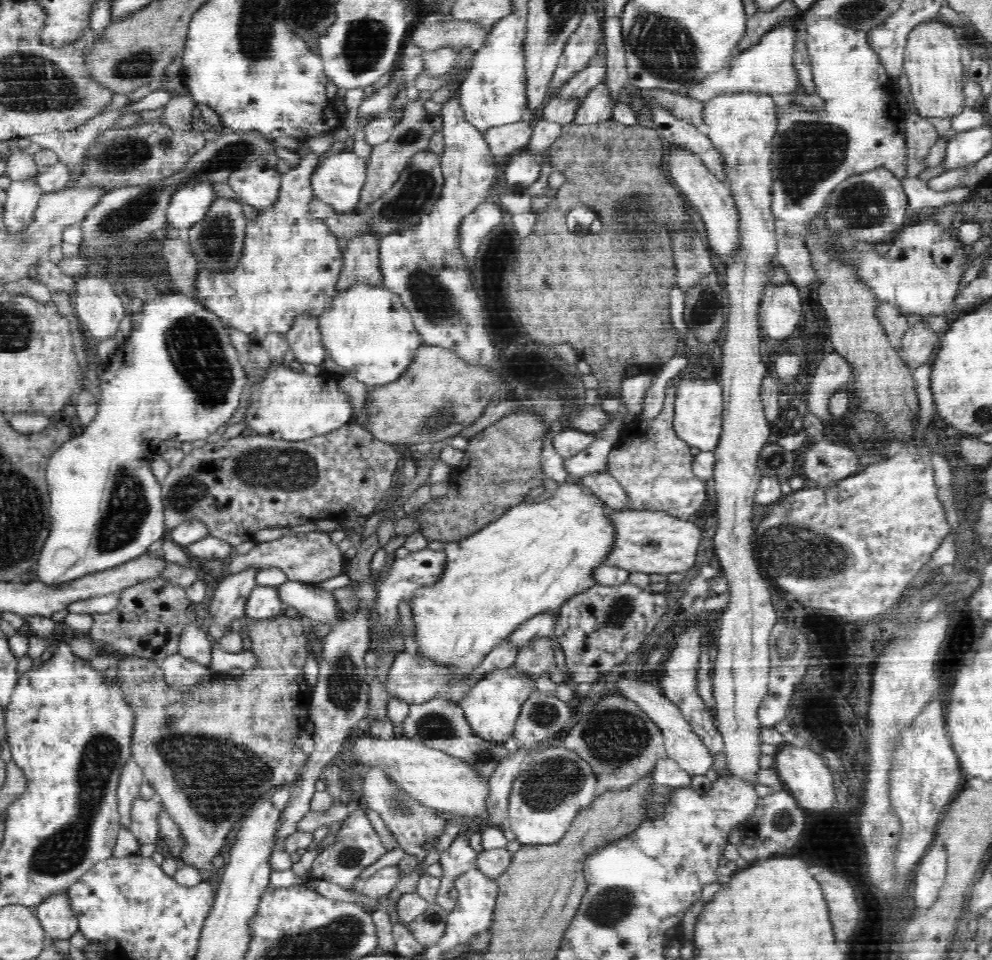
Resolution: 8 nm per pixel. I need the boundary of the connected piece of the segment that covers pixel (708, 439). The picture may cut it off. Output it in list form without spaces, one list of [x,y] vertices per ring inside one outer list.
[[[687,378],[678,386],[675,399],[674,430],[690,446],[701,451],[713,451],[718,446],[722,436],[724,414],[724,396],[722,385],[713,378]]]

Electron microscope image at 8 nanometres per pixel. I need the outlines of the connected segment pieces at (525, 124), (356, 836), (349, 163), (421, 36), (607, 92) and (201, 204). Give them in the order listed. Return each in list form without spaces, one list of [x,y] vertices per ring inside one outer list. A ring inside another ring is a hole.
[[[519,120],[493,127],[483,138],[488,143],[494,162],[501,163],[524,152],[534,131],[532,120]]]
[[[357,809],[344,818],[344,824],[340,829],[340,841],[335,846],[326,848],[311,864],[310,871],[314,873],[317,879],[328,880],[333,884],[342,886],[345,890],[361,887],[362,876],[366,868],[388,853],[381,842],[381,838],[368,820],[368,815],[364,809]]]
[[[337,151],[323,160],[311,173],[313,196],[324,201],[336,213],[354,213],[361,206],[361,192],[367,178],[367,162],[354,151]]]
[[[450,14],[443,17],[430,15],[413,24],[409,38],[425,51],[451,46],[468,48],[476,52],[486,44],[486,40],[490,38],[492,28],[493,25],[484,24],[480,21],[458,20]]]
[[[604,75],[596,86],[588,92],[586,98],[579,101],[575,112],[574,123],[590,124],[612,121],[614,106],[617,100],[612,95],[612,89],[608,84],[608,77]]]
[[[212,183],[180,188],[170,201],[168,223],[183,231],[191,229],[206,216],[208,207],[213,201],[212,196],[214,196]]]

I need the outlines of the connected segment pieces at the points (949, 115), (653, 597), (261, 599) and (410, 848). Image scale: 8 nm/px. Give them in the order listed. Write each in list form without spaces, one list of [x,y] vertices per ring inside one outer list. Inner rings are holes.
[[[942,19],[920,24],[908,35],[903,68],[909,80],[914,110],[924,118],[952,120],[969,106],[963,85],[964,66],[959,48],[960,38],[958,31]]]
[[[629,581],[624,582],[624,584],[617,585],[596,585],[593,586],[589,591],[577,594],[574,598],[570,599],[561,611],[561,619],[558,620],[557,626],[554,629],[554,634],[557,636],[557,639],[560,639],[560,645],[562,645],[562,650],[565,654],[565,662],[566,662],[566,670],[568,670],[568,674],[570,677],[570,681],[576,682],[576,684],[580,684],[580,682],[596,682],[602,678],[605,678],[606,673],[610,673],[612,668],[616,666],[616,664],[623,663],[626,660],[626,657],[630,652],[636,651],[640,646],[642,646],[642,642],[646,640],[649,635],[654,635],[660,630],[660,628],[656,628],[656,626],[663,626],[664,624],[656,624],[656,622],[661,622],[660,618],[663,616],[664,612],[667,611],[668,608],[668,599],[664,598],[662,593],[654,593],[649,589],[640,589],[636,585],[629,583]]]
[[[256,584],[250,591],[245,606],[247,622],[272,620],[281,612],[281,602],[278,600],[274,587],[270,586]]]
[[[372,763],[366,770],[366,776],[362,780],[362,792],[364,792],[363,797],[368,805],[366,809],[372,810],[372,814],[380,816],[388,827],[388,831],[400,844],[399,848],[402,853],[416,858],[416,862],[420,866],[420,876],[418,876],[415,893],[424,900],[434,903],[434,895],[440,888],[440,880],[430,876],[424,866],[424,860],[428,860],[428,856],[430,856],[427,845],[434,845],[446,833],[451,821],[444,818],[444,814],[442,814],[444,811],[423,804],[418,797],[414,797],[408,790],[398,785],[398,781],[394,780],[394,777],[388,774],[382,765],[376,763]]]

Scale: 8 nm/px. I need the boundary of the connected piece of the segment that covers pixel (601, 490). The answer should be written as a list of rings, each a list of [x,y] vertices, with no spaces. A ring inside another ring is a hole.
[[[608,473],[601,476],[588,476],[580,479],[580,481],[586,483],[588,487],[593,488],[593,491],[598,496],[601,496],[610,512],[634,510],[630,495],[626,493],[626,489]]]

